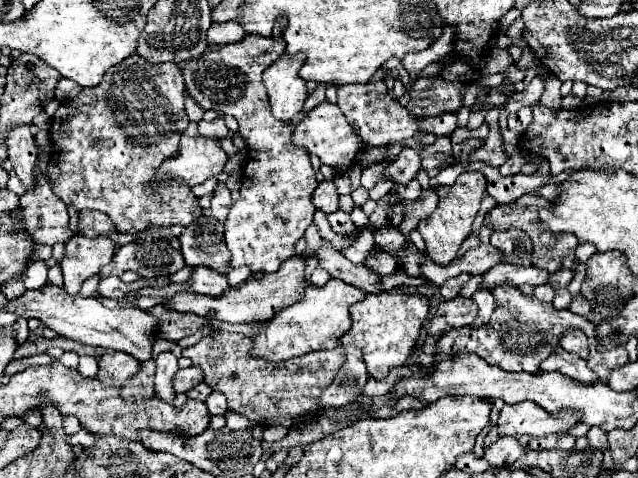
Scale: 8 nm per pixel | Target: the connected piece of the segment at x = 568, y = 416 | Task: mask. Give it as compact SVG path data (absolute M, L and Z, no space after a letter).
M530 401L504 405L498 421L492 425L488 435L484 437L484 445L488 447L506 435L518 439L522 435L544 437L550 433L562 433L574 427L576 423L580 423L580 417L574 411L560 411L558 417L552 417L542 407Z

